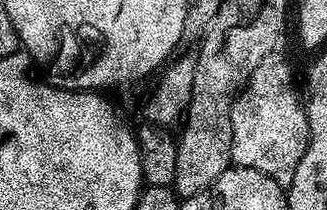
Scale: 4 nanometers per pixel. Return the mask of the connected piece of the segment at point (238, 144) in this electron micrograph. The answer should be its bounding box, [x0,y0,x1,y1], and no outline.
[231,54,308,186]

